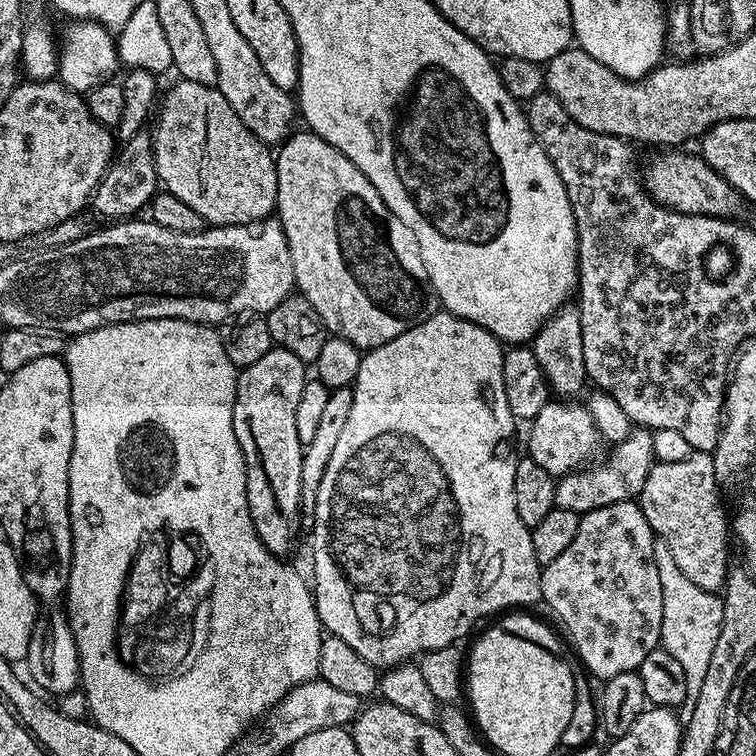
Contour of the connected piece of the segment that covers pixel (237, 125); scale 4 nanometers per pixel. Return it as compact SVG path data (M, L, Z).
M177 79L175 83L164 100L160 125L154 128L156 174L159 183L182 202L186 202L186 206L194 206L200 217L212 226L253 224L269 219L273 215L278 194L276 161L269 145L259 140L240 121L238 114L230 110L230 102L226 102L219 88L181 79Z

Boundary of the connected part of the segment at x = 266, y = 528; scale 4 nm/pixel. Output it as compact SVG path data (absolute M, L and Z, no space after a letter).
M274 346L258 362L243 369L236 377L236 397L232 403L232 425L238 438L238 446L244 455L246 466L246 498L250 506L250 518L266 548L276 557L283 557L288 548L288 531L292 528L292 511L302 504L300 483L302 482L302 458L304 445L298 442L298 432L294 427L294 413L298 410L298 398L306 383L305 361L290 354L290 350Z

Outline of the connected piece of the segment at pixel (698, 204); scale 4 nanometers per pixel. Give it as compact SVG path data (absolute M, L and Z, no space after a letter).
M664 150L648 164L644 172L642 188L660 207L674 212L684 212L688 216L710 216L713 218L732 218L737 212L732 204L742 204L742 197L731 184L727 184L712 169L703 155L691 156L684 150Z

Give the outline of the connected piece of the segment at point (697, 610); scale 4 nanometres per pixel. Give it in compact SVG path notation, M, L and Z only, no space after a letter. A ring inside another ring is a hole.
M674 570L674 590L676 590L676 600L674 604L678 606L668 606L672 600L666 600L668 596L674 596L672 586L662 586L662 626L660 627L660 644L664 651L669 652L682 666L686 674L686 690L688 691L687 703L694 705L698 701L698 692L705 679L706 670L709 669L710 656L714 646L717 645L718 634L722 628L724 602L719 595L713 592L701 592L690 582L682 570ZM676 578L682 578L689 586L678 586Z

